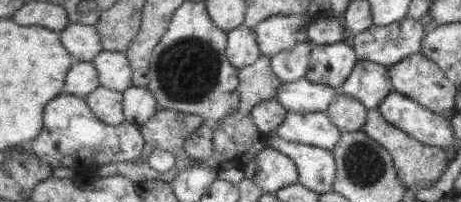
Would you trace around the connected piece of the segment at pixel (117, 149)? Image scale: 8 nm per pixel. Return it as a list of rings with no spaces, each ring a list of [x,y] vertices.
[[[60,94],[47,103],[41,134],[30,143],[33,152],[54,167],[70,167],[81,163],[87,155],[94,165],[137,160],[144,153],[147,140],[141,128],[125,121],[122,125],[104,123],[92,111],[83,96]]]

